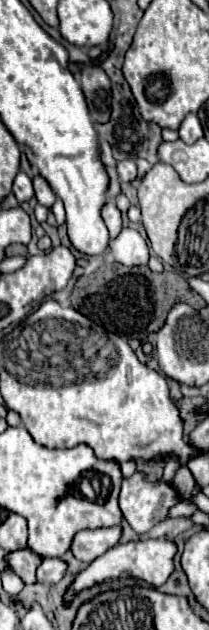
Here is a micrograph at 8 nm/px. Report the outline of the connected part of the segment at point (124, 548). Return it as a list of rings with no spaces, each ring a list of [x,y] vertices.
[[[148,538],[148,540],[128,542],[128,544],[116,544],[106,554],[102,554],[94,562],[90,562],[80,574],[76,574],[76,578],[72,580],[72,584],[68,586],[68,590],[64,594],[64,606],[70,606],[74,596],[80,594],[82,590],[92,588],[96,584],[110,582],[110,580],[120,580],[120,578],[140,578],[146,584],[158,588],[168,580],[168,576],[174,570],[174,566],[172,566],[174,552],[176,552],[176,546],[174,546],[174,542],[168,542],[168,540],[152,540],[152,538]]]

